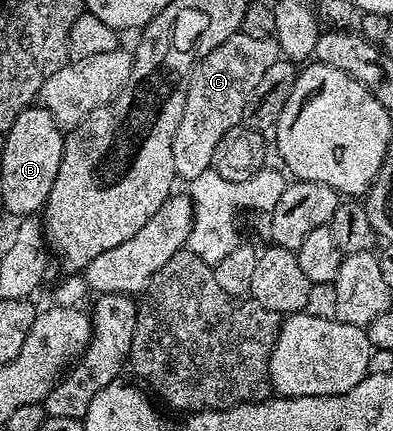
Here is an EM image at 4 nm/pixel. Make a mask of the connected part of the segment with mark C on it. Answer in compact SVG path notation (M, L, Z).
M238 31L225 38L217 50L194 68L187 83L185 110L181 110L181 122L177 122L177 134L173 134L173 166L180 181L190 182L209 171L217 142L229 130L243 124L257 82L265 78L265 70L280 58L274 36L249 38L249 34Z

